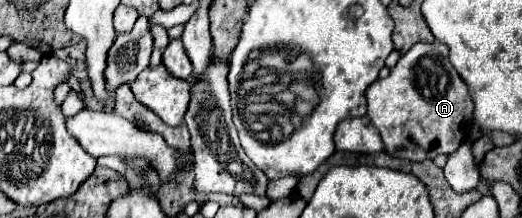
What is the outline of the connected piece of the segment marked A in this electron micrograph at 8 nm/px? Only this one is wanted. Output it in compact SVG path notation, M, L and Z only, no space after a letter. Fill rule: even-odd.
M415 43L407 55L403 55L385 79L377 79L367 89L367 117L379 129L385 143L385 151L393 157L407 161L435 159L445 153L451 155L467 139L473 121L473 101L467 93L467 85L457 75L455 67L449 63L447 45L435 43Z

